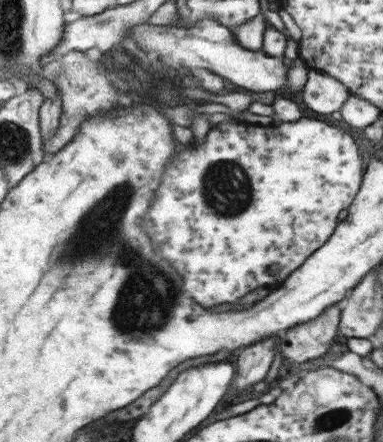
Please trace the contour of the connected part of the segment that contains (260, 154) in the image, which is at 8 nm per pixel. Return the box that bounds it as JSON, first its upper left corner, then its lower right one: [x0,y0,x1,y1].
[148,119,363,307]

